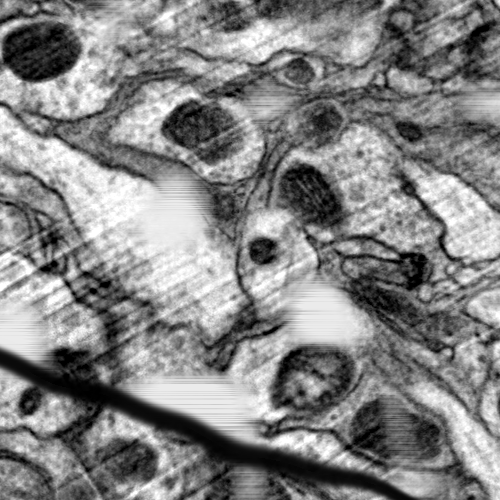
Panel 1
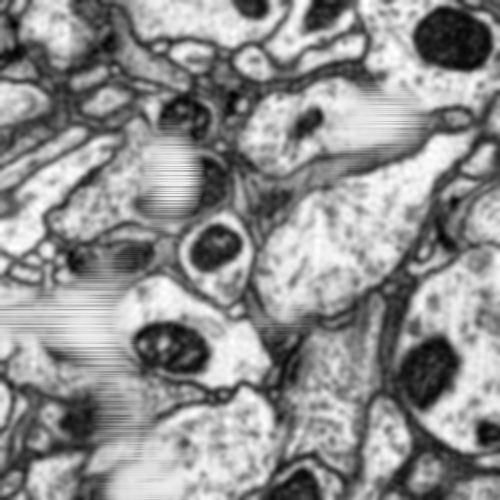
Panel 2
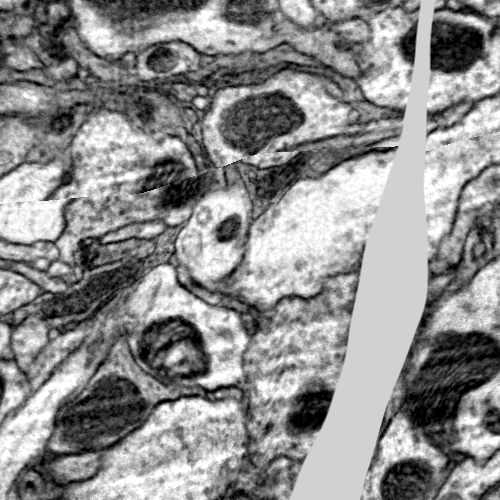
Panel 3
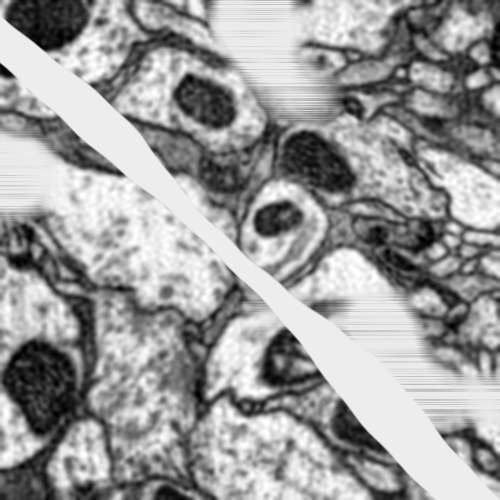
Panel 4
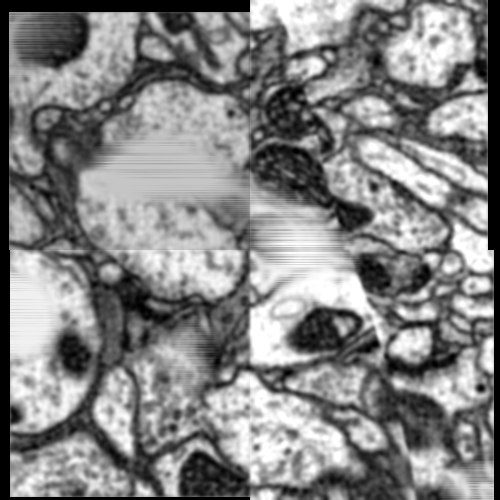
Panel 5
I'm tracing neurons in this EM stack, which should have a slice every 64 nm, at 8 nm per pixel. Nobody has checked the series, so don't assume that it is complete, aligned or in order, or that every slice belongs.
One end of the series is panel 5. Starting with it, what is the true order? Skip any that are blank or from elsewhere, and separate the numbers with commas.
5, 2, 4, 1, 3

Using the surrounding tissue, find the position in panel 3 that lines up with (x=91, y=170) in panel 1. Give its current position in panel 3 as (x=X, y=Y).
(x=431, y=161)

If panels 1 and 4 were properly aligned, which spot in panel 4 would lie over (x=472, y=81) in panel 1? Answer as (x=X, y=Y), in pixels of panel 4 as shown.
(x=494, y=75)

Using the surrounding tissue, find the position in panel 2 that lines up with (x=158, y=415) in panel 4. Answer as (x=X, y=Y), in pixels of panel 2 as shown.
(x=311, y=405)

